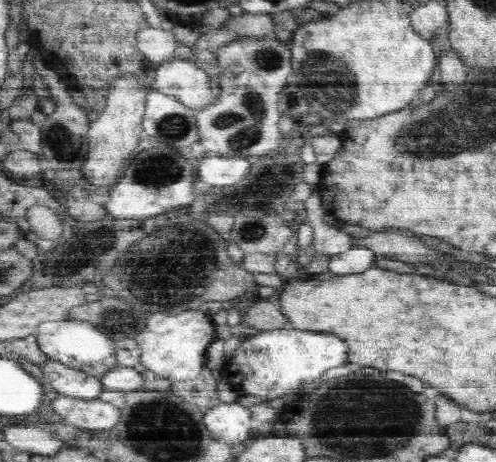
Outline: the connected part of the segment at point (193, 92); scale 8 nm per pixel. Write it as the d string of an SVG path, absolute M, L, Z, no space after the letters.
M190 57L162 62L155 70L150 89L173 96L194 110L212 105L216 100L211 92L210 76Z

